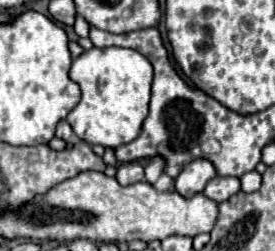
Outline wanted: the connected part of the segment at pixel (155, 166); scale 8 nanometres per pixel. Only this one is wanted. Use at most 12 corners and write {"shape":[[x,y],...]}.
{"shape":[[147,158],[145,180],[155,184],[155,180],[165,170],[165,158]]}

